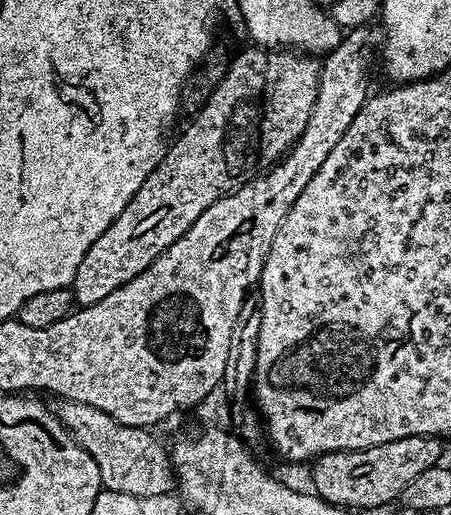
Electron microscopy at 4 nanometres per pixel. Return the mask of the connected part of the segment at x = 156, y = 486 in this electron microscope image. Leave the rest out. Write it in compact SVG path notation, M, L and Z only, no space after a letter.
M60 398L51 405L53 414L65 424L65 429L95 459L99 467L102 489L119 491L123 495L135 495L142 499L161 497L164 493L174 492L175 474L173 459L168 448L165 449L152 437L148 428L124 426L111 415L87 403L73 402Z

